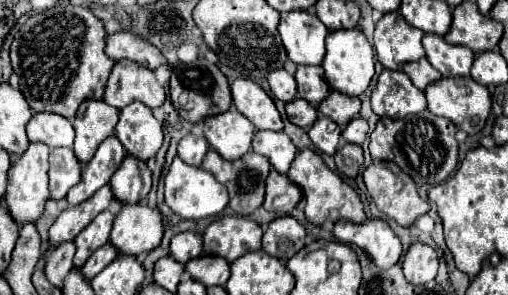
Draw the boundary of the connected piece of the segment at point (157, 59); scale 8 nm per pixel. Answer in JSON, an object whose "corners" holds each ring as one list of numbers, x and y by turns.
{"corners":[[120,31,120,33,114,33,114,35,108,37,106,55,114,63,118,63,122,59,128,59,128,61,134,61,134,63,138,63,142,67,148,67,152,71,168,63,154,45,150,45,148,41,136,37,128,31]]}

